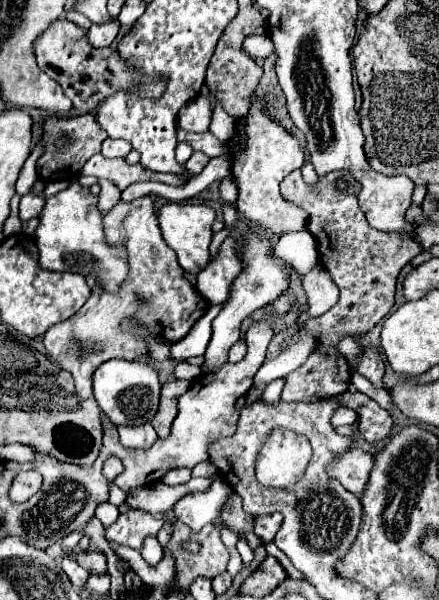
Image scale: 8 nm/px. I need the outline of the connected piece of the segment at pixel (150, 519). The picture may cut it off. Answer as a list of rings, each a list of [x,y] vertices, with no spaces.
[[[132,510],[132,512],[120,514],[118,522],[106,528],[106,536],[118,544],[140,550],[142,540],[150,534],[156,536],[158,530],[160,530],[160,516],[148,514],[142,510]]]

